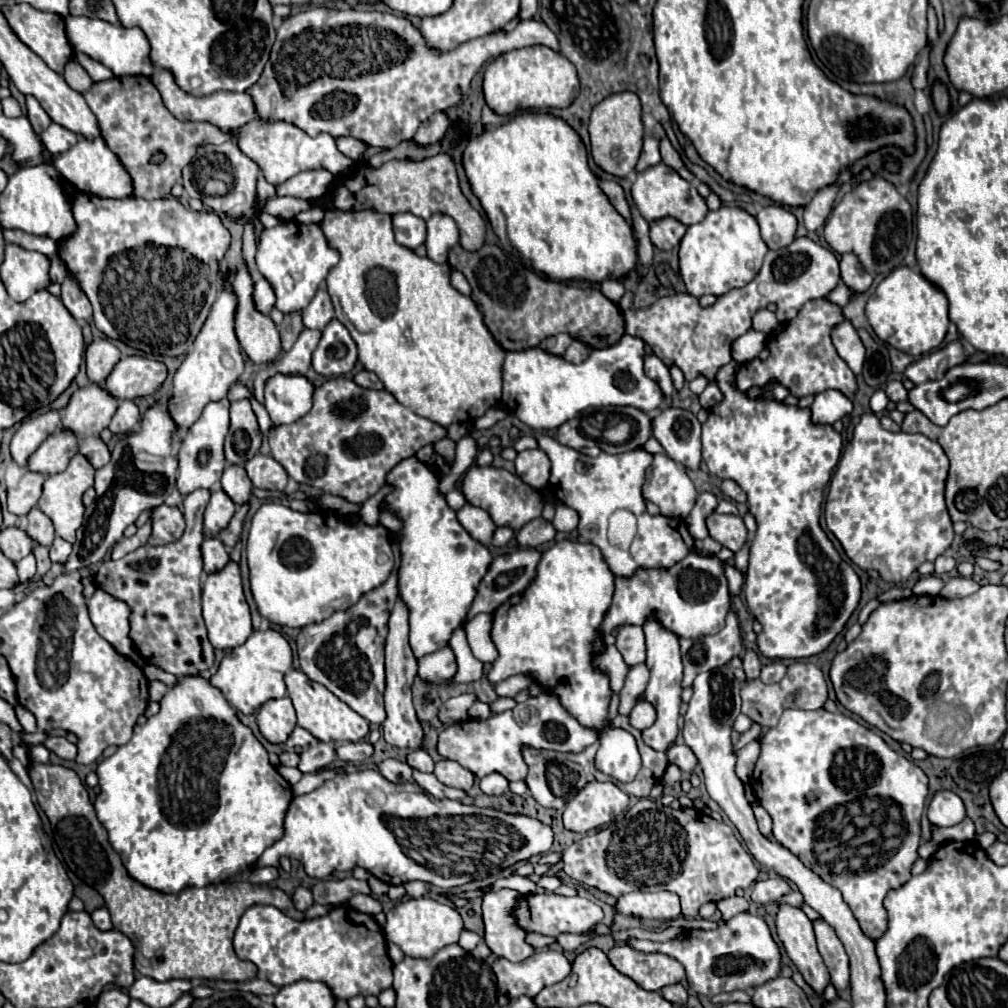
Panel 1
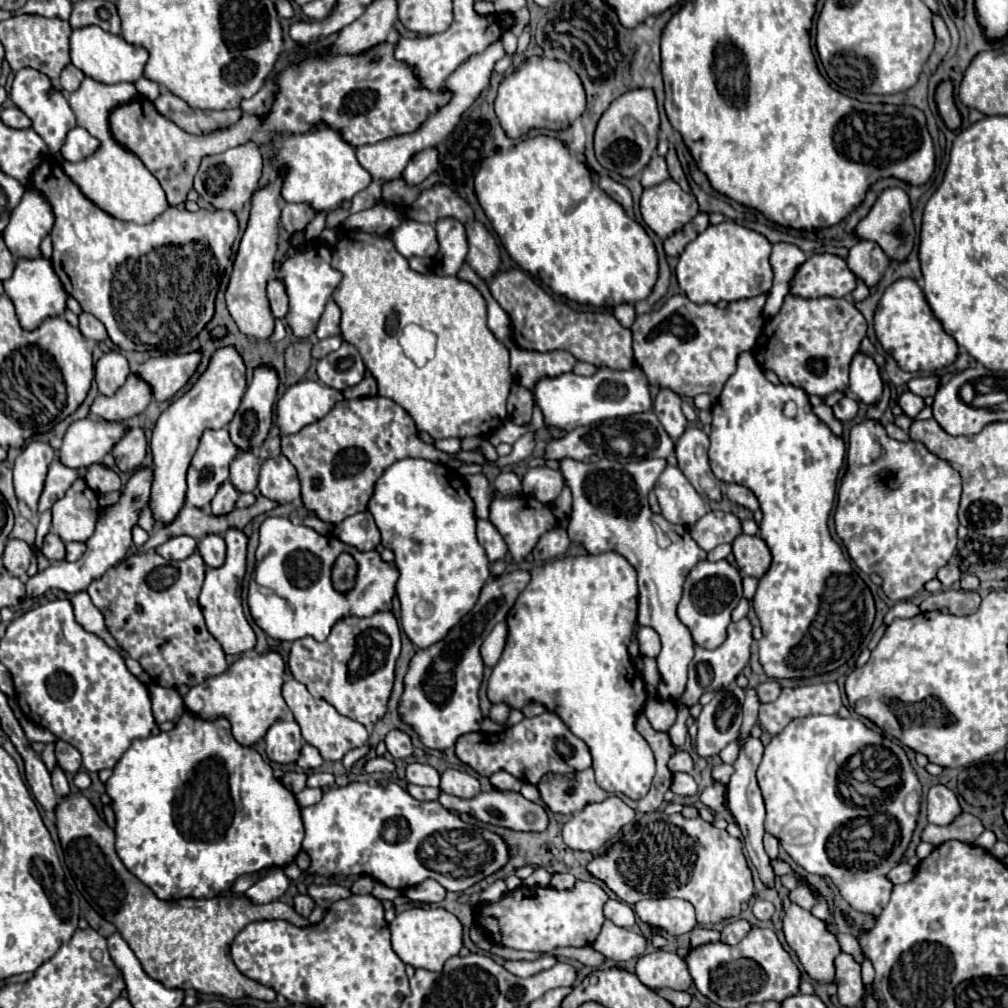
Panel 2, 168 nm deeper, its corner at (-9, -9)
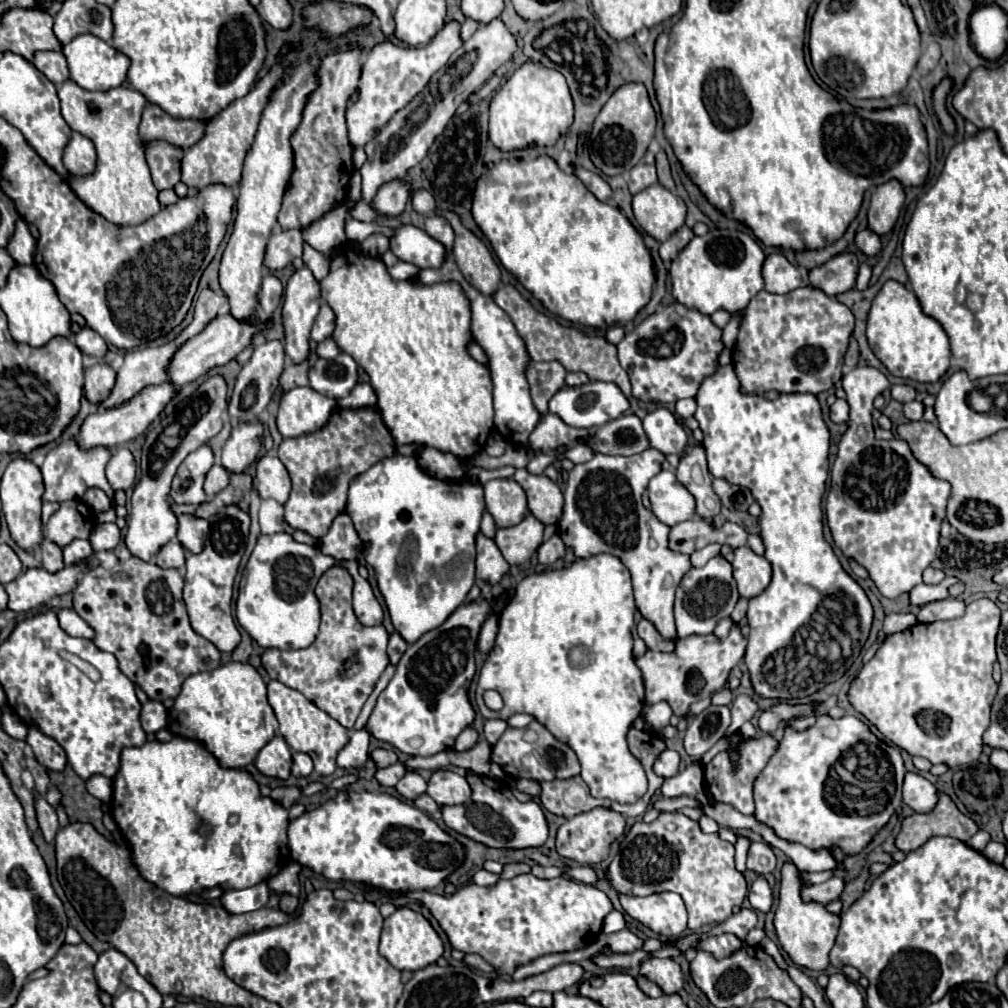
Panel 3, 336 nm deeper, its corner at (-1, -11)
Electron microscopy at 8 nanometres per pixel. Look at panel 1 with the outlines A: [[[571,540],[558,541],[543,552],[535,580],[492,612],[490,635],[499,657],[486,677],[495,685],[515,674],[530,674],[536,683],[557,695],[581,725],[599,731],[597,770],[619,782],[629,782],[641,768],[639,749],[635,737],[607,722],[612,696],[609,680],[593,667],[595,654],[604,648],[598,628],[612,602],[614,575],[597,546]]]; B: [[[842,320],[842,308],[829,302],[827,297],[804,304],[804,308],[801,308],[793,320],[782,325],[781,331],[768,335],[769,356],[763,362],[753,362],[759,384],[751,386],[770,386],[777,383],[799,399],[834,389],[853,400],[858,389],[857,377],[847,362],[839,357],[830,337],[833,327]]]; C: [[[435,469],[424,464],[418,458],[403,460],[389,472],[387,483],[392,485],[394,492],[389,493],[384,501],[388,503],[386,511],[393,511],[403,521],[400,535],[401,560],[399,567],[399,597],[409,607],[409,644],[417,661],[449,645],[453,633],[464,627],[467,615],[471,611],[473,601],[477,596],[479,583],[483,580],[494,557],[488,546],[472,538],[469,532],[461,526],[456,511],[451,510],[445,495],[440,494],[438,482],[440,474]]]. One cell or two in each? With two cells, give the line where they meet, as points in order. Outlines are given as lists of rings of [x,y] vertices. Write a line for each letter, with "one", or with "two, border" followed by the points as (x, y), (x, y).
A: one
B: one
C: one

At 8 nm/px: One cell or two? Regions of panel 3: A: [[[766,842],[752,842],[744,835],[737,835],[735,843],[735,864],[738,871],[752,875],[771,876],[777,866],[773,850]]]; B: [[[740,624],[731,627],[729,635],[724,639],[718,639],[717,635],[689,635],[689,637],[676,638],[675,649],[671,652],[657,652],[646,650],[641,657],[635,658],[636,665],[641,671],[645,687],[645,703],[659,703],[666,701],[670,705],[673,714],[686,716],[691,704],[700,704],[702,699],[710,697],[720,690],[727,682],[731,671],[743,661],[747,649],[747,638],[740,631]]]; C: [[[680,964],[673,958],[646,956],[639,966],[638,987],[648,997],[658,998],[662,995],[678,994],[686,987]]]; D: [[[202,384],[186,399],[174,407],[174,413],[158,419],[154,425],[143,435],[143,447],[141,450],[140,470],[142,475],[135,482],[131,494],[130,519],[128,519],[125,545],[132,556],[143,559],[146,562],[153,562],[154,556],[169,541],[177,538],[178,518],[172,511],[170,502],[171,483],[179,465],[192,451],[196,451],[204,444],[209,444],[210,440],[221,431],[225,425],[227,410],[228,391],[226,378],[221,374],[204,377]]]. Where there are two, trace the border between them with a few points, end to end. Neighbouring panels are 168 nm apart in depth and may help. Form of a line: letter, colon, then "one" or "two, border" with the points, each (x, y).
A: two, border (751, 843), (746, 853), (746, 869), (748, 872)
B: one
C: two, border (640, 976), (645, 976), (651, 980), (665, 994)
D: one

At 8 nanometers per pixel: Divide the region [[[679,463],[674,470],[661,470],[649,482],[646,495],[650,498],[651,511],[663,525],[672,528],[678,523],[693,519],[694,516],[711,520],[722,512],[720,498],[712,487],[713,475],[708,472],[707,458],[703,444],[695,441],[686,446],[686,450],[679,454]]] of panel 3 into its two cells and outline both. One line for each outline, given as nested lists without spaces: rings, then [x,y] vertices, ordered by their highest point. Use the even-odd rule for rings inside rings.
[[[690,442],[679,457],[678,466],[674,469],[676,478],[694,496],[697,516],[706,520],[713,519],[723,509],[720,498],[712,487],[715,478],[708,472],[703,444]]]
[[[674,470],[659,471],[649,482],[646,495],[654,516],[670,528],[697,516],[696,500],[678,481]]]

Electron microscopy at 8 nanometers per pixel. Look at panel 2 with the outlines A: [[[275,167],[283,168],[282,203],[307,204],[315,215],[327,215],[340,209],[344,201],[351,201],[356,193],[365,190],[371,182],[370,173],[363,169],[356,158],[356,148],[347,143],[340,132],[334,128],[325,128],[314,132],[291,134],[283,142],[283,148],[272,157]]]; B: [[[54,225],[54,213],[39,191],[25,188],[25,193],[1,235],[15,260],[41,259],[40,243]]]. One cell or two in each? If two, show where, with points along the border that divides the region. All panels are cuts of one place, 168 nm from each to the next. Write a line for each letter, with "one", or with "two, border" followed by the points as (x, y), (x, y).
A: one
B: one

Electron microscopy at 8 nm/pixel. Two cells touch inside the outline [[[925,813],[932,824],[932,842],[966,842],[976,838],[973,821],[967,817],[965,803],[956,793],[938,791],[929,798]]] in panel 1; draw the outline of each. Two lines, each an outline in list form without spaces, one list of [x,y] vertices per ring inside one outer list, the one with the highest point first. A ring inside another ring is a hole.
[[[938,791],[929,798],[925,813],[928,816],[932,828],[949,828],[956,826],[967,817],[965,803],[956,793],[950,791]]]
[[[968,817],[956,826],[949,828],[932,828],[932,842],[940,845],[946,841],[966,842],[976,838],[976,830],[973,821]]]

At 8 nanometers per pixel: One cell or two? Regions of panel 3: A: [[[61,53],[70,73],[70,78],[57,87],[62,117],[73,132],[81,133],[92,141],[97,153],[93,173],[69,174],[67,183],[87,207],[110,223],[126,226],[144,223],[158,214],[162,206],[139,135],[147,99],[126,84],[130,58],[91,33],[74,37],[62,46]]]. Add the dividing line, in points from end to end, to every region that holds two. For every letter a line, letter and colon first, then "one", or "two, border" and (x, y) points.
A: two, border (69, 79), (88, 90), (105, 90), (113, 86), (126, 84)

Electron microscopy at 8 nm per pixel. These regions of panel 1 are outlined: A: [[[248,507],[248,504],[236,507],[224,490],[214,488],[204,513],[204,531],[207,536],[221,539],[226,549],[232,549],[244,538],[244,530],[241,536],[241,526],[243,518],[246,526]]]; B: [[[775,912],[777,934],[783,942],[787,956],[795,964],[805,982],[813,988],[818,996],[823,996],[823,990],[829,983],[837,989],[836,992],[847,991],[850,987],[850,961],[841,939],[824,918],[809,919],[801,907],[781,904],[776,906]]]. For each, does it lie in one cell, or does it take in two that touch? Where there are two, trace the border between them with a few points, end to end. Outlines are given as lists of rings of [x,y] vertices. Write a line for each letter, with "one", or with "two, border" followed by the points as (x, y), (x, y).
A: two, border (237, 507), (228, 525), (218, 537)
B: two, border (812, 921), (816, 948), (829, 972), (831, 982)

